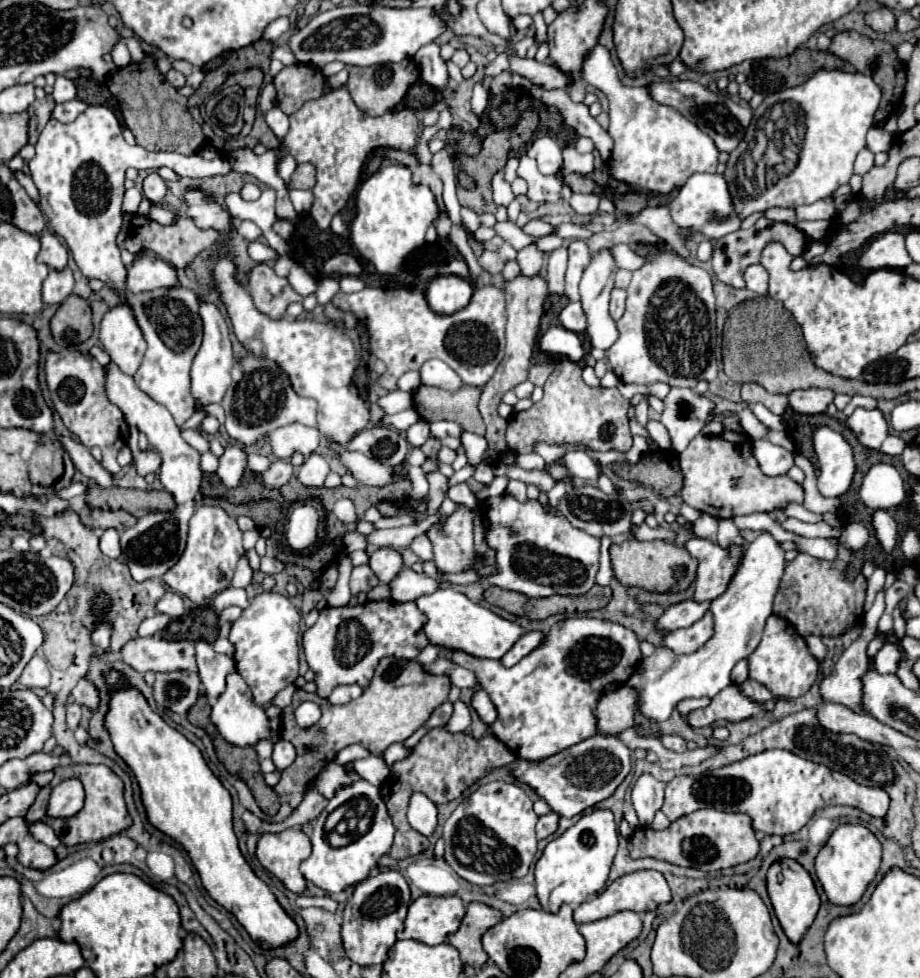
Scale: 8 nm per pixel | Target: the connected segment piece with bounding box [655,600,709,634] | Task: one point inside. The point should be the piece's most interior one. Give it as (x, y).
(682, 615)

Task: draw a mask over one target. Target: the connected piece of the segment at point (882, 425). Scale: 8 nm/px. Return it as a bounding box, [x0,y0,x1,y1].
[847,408,889,450]

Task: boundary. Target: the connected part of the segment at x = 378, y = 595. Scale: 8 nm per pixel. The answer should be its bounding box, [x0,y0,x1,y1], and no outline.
[367,584,391,600]

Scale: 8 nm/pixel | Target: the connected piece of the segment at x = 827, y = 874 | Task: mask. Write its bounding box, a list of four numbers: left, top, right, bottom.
[815,824,881,906]

